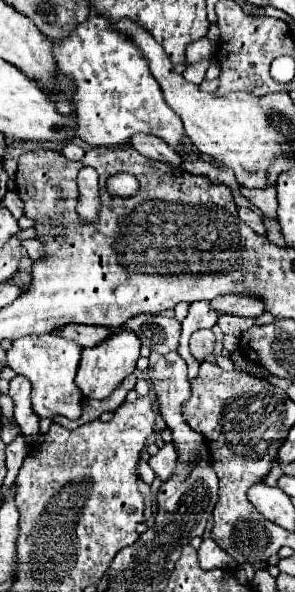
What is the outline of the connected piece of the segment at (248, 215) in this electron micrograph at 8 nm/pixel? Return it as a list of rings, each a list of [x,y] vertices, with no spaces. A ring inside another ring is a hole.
[[[237,208],[237,212],[239,212],[239,218],[241,218],[247,226],[251,226],[257,234],[265,234],[263,216],[261,216],[259,212],[255,212],[255,210],[251,210],[251,208]]]

